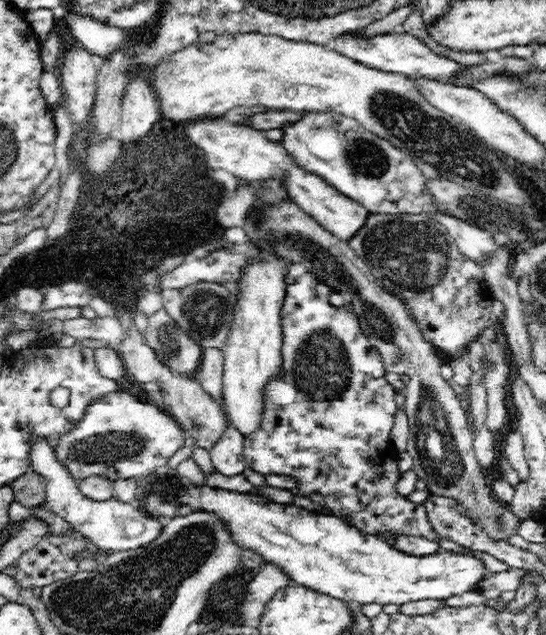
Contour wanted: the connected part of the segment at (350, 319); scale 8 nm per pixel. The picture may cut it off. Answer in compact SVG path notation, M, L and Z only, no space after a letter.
M311 272L298 276L293 284L287 286L287 293L281 308L283 333L281 374L278 375L278 378L273 379L264 386L265 406L264 413L261 415L260 425L252 434L244 436L243 455L245 463L253 471L264 476L276 474L295 479L297 483L295 492L302 490L302 496L308 496L312 502L327 508L329 512L326 514L336 515L364 533L376 535L378 532L394 532L397 534L396 536L410 535L438 542L444 538L436 534L435 530L432 530L432 525L428 520L427 510L424 508L424 505L409 501L396 491L396 484L399 482L402 473L399 471L398 466L394 464L395 452L392 450L392 444L390 443L390 429L392 424L394 424L396 411L399 410L396 402L394 402L398 390L384 379L386 369L382 369L384 364L382 363L380 352L368 342L367 335L362 334L359 319L355 315L354 306L349 306L348 302L341 307L331 305L328 301L328 295L332 292L334 292L332 287L320 282L319 278Z

